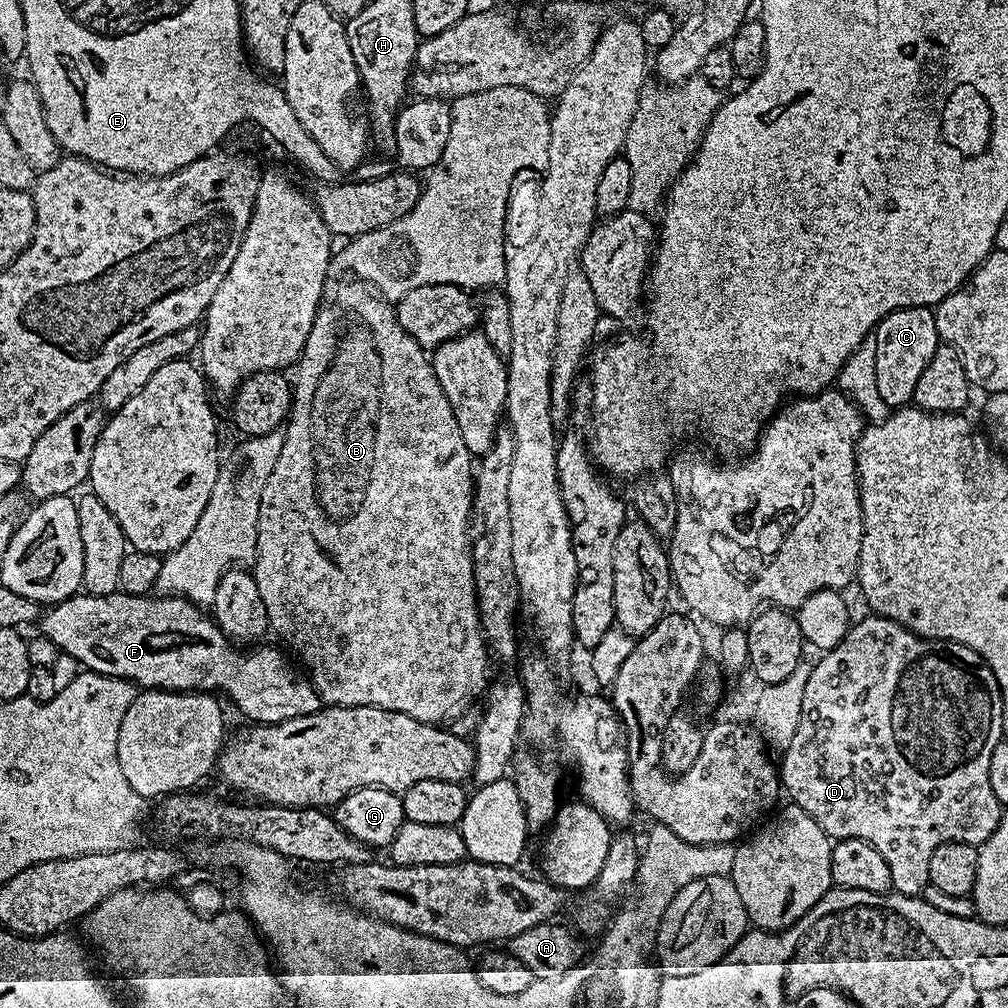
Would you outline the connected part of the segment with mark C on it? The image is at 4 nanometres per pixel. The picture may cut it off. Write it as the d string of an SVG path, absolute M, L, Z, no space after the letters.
M931 307L899 308L880 319L874 333L877 338L878 391L889 409L895 410L911 401L914 386L918 386L918 378L922 378L922 370L926 370L942 342L935 328L934 311Z

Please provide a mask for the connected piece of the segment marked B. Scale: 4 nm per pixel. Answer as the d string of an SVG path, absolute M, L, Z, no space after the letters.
M352 278L349 284L340 284L325 295L316 309L296 370L292 411L283 429L282 454L278 454L278 462L274 462L274 470L260 492L258 510L254 575L271 631L276 631L300 655L299 663L308 667L307 675L325 705L381 708L406 714L424 724L439 721L443 712L450 711L475 688L483 689L489 679L490 649L480 628L480 611L476 609L472 546L468 542L474 457L466 450L466 442L462 442L462 430L458 430L450 402L446 402L446 394L438 386L429 353L402 330L396 321L395 307L359 279Z

